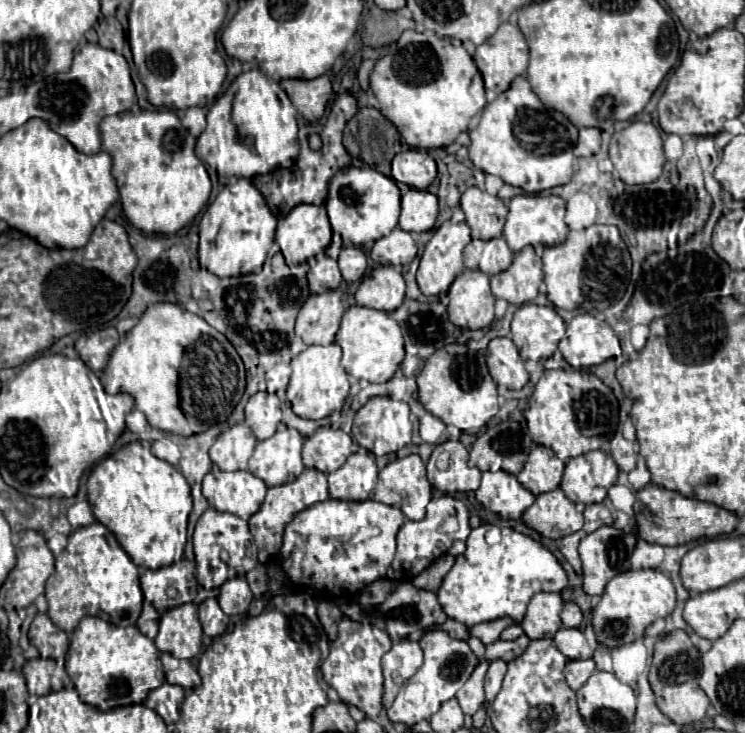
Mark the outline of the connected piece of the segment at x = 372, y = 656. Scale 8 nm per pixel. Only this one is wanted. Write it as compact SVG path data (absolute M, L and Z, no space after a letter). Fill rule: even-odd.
M343 619L339 623L337 639L331 643L331 653L321 665L323 679L339 693L339 699L343 703L359 707L361 711L367 713L367 717L375 717L381 711L381 695L383 695L381 657L389 649L391 649L391 639L379 627Z

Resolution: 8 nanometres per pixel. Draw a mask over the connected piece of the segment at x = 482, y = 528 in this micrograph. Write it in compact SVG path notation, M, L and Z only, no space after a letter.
M483 523L483 525L479 525L477 529L471 531L471 535L467 539L465 553L461 553L457 557L453 569L449 571L449 575L445 575L445 579L443 579L443 583L437 591L437 597L439 597L443 611L451 619L461 621L467 627L473 627L473 625L485 623L485 621L495 621L495 619L505 617L505 615L509 615L517 623L521 623L525 609L527 609L527 603L535 593L539 593L539 591L563 591L567 587L565 569L561 567L557 557L547 547L543 547L539 541L535 541L529 535L523 535L523 533L519 533L511 527L503 527L501 529L501 541L495 543L495 545L489 545L485 541L485 533L489 529L491 529L491 525Z

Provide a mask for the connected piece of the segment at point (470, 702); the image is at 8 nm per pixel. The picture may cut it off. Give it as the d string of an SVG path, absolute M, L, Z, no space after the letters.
M481 659L479 665L475 667L473 675L469 677L469 681L455 695L455 699L459 701L459 705L461 705L461 709L463 709L465 715L473 715L481 707L481 703L485 699L483 681L485 681L487 669L489 669L489 661L487 659Z

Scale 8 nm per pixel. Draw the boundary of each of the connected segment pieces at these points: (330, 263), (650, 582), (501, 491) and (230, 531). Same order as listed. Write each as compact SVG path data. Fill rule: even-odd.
M319 253L315 257L315 265L307 273L307 279L309 279L311 293L337 289L339 283L341 283L341 273L339 273L337 261L327 257L325 253Z
M631 569L615 575L601 595L593 611L593 629L597 639L607 647L619 647L637 639L643 639L645 627L659 617L667 617L675 607L673 581L659 569Z
M485 471L475 497L485 509L513 521L521 519L521 515L535 503L535 495L507 471Z
M207 509L199 521L197 521L197 527L195 527L193 533L193 549L195 556L195 564L197 569L198 583L205 587L205 589L213 589L213 587L221 587L225 581L231 579L231 575L235 577L245 577L245 573L249 573L251 569L257 567L257 543L249 531L249 525L245 519L237 517L237 515L231 515L231 513L221 513L221 511L215 511L215 509ZM221 551L227 551L229 553L229 559L223 561L221 559Z

